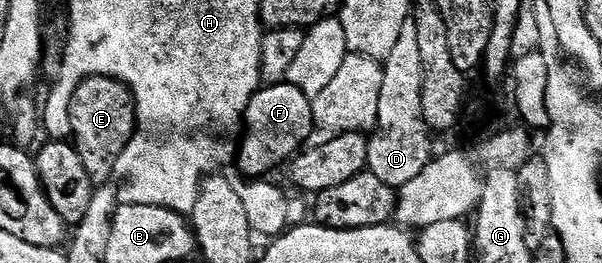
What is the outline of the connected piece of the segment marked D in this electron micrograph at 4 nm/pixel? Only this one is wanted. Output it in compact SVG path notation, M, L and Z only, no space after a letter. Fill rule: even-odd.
M407 20L401 27L401 36L393 51L383 61L383 78L381 79L381 103L377 106L377 124L369 137L369 159L367 169L377 179L389 183L396 191L405 183L417 179L421 171L431 161L432 130L427 128L425 115L421 107L423 90L423 68L421 67L421 50L417 43L417 27L414 20Z

